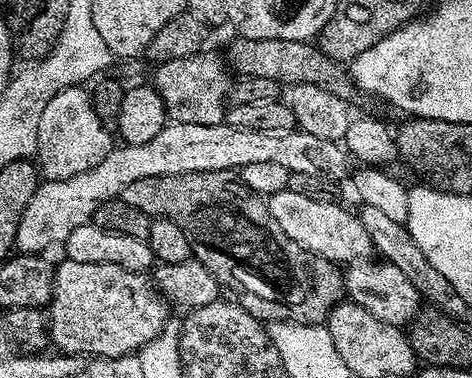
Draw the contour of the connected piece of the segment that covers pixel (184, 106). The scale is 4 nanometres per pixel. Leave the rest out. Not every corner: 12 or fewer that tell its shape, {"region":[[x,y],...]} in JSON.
{"region":[[203,50],[153,69],[171,121],[225,121],[227,61]]}

